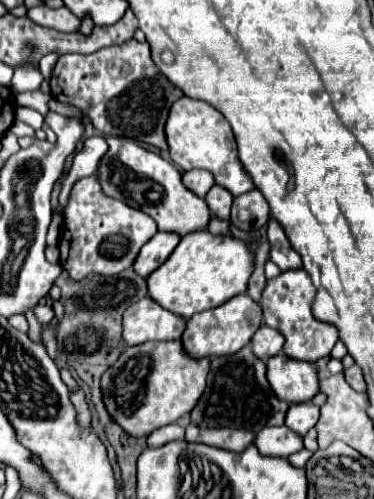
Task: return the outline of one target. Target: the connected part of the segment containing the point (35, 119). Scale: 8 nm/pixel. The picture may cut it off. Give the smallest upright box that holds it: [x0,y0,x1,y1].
[16,107,44,129]

